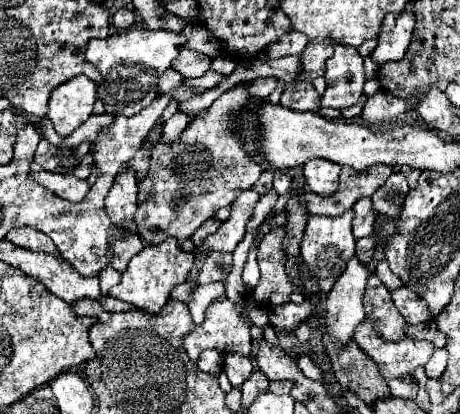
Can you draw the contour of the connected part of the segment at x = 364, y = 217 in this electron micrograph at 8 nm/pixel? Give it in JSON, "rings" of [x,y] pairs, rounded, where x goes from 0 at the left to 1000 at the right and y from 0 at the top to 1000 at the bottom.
{"rings":[[[780,481],[767,500],[767,568],[772,577],[802,572],[811,563],[811,534],[815,534],[815,510],[807,495],[807,481]]]}

